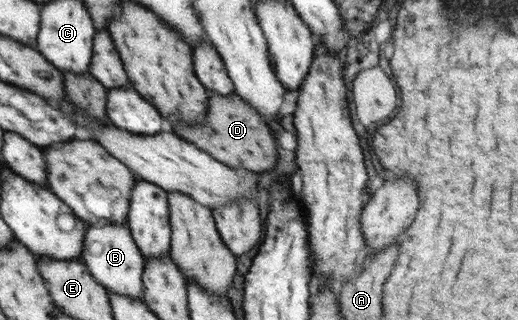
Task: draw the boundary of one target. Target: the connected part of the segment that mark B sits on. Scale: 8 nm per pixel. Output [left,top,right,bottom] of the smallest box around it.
[81,225,147,300]

